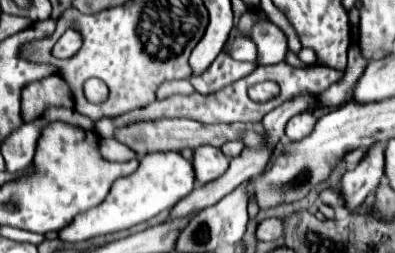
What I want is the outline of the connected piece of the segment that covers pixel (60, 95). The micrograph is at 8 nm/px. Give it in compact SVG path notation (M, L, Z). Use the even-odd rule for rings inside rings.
M58 74L34 81L22 89L22 119L34 119L44 113L46 105L62 105L73 108L74 96Z

